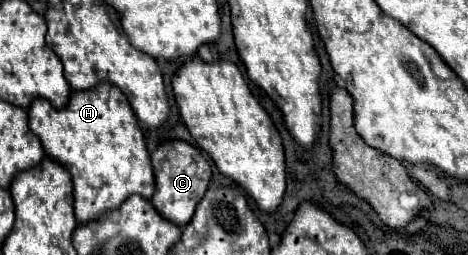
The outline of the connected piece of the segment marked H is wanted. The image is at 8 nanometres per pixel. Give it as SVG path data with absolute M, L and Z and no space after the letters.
M103 81L85 91L71 91L63 109L53 109L47 99L35 99L29 107L29 129L41 139L45 153L69 169L79 223L99 219L133 193L151 199L155 179L143 129L127 97L115 85Z

